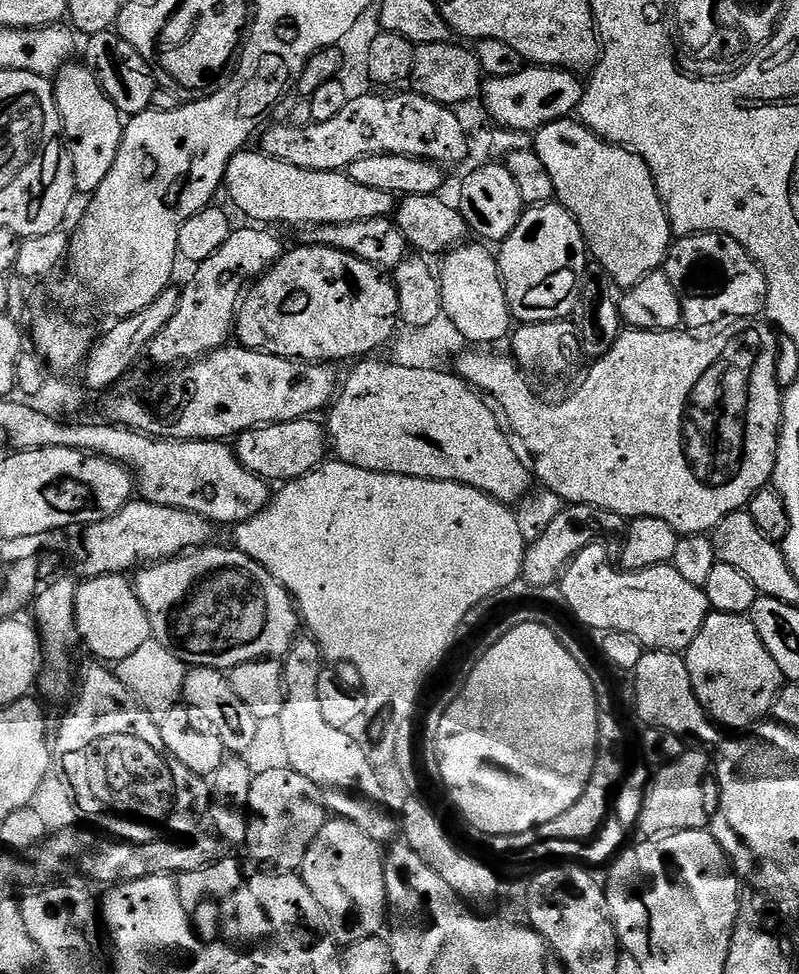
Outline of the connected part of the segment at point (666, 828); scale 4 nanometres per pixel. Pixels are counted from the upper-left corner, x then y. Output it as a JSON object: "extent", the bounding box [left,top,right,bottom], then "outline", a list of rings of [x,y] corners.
{"extent":[638,750,710,838],"outline":[[[685,750],[682,758],[663,765],[657,771],[660,773],[651,777],[641,802],[638,821],[641,837],[659,838],[670,832],[698,832],[709,827],[710,800],[704,797],[704,779],[710,776],[710,756],[704,752],[707,751]]]}

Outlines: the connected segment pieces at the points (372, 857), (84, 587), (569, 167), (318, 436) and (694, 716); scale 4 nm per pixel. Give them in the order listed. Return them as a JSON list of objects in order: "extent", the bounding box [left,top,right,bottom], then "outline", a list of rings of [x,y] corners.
[{"extent":[298,818,388,946],"outline":[[[339,818],[325,819],[322,830],[318,830],[318,838],[314,838],[314,842],[310,842],[310,850],[306,850],[306,858],[302,862],[302,866],[298,870],[302,877],[305,886],[310,890],[310,894],[314,894],[314,898],[318,902],[318,906],[324,912],[324,919],[327,927],[330,929],[330,935],[337,945],[347,946],[365,940],[371,936],[377,935],[381,930],[380,927],[385,927],[386,917],[388,914],[388,891],[386,890],[386,878],[384,877],[384,857],[386,855],[385,849],[378,842],[374,842],[374,838],[370,838],[370,834],[363,832],[358,826],[354,826],[354,822],[349,820],[342,820]]]},{"extent":[74,574,153,662],"outline":[[[124,574],[94,576],[77,583],[74,614],[79,643],[85,644],[100,662],[119,662],[130,658],[134,650],[153,639],[150,618],[146,618],[146,610],[138,598],[133,581]]]},{"extent":[534,118,674,289],"outline":[[[576,118],[542,126],[534,134],[534,150],[538,158],[542,158],[542,163],[546,165],[546,171],[554,182],[555,199],[578,222],[588,244],[589,257],[611,278],[617,289],[633,288],[638,282],[642,282],[642,278],[663,265],[674,237],[664,203],[650,174],[650,166],[646,166],[642,157],[627,152],[616,144],[605,144]]]},{"extent":[235,418,330,482],"outline":[[[305,418],[281,424],[263,424],[261,428],[246,430],[235,437],[236,457],[242,462],[242,466],[246,466],[246,470],[269,482],[287,482],[302,478],[325,463],[330,452],[325,425],[316,420],[319,419]]]},{"extent":[634,651,721,746],"outline":[[[645,651],[644,657],[640,659],[636,667],[634,679],[636,679],[636,712],[645,720],[640,719],[645,725],[670,730],[670,734],[678,734],[686,742],[692,743],[693,740],[696,743],[693,745],[696,746],[708,746],[704,744],[716,746],[721,743],[721,729],[698,702],[694,694],[694,686],[690,682],[690,670],[686,666],[683,655],[674,652]]]}]

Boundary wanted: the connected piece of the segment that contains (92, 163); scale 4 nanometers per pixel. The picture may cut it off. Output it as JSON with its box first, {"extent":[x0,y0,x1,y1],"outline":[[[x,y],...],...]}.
{"extent":[54,63,125,194],"outline":[[[76,63],[63,64],[54,77],[56,109],[60,115],[66,154],[72,160],[76,191],[91,194],[98,190],[98,186],[102,186],[106,174],[110,174],[110,166],[114,166],[118,146],[124,137],[125,121],[114,102],[110,102],[110,98],[102,90],[98,78],[94,78],[87,63]]]}

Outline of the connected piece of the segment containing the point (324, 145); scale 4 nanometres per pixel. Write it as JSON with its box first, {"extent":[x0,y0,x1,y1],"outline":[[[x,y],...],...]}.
{"extent":[262,94,468,172],"outline":[[[409,94],[409,96],[360,96],[349,99],[342,111],[330,118],[330,122],[307,122],[301,128],[291,128],[291,123],[280,122],[264,136],[262,151],[264,155],[290,162],[290,166],[298,166],[311,172],[338,172],[347,169],[348,165],[358,162],[363,156],[413,156],[419,160],[431,160],[433,164],[449,166],[460,164],[468,156],[468,136],[460,125],[451,107],[434,102],[425,96]]]}

